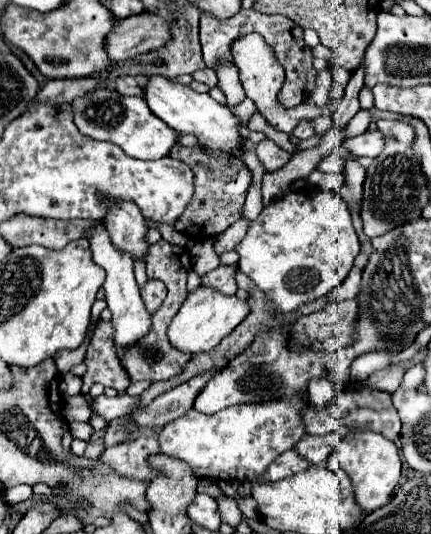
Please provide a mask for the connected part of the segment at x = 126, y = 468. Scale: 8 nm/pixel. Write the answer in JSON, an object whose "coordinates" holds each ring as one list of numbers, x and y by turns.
{"coordinates":[[138,437,136,441,104,449,100,461,110,465,120,477,144,481,150,479,150,467,146,467,146,455,150,455,150,451,158,451,158,439]]}

